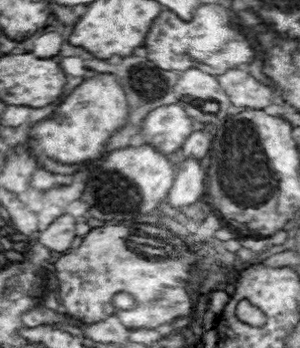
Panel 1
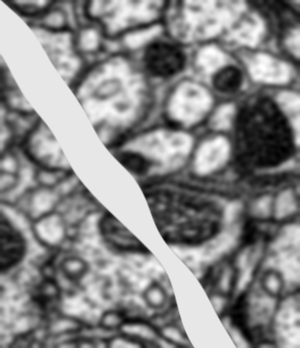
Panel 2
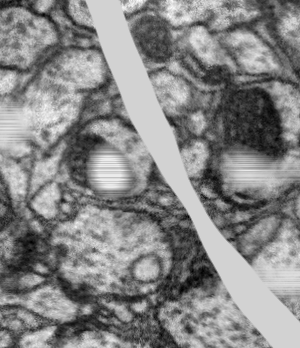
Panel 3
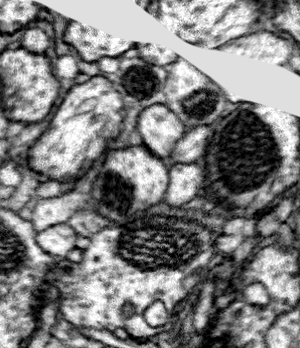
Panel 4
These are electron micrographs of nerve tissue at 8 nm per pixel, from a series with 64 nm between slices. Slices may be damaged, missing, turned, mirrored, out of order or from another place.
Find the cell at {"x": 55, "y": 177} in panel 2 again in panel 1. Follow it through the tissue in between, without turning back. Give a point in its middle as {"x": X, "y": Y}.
{"x": 43, "y": 180}

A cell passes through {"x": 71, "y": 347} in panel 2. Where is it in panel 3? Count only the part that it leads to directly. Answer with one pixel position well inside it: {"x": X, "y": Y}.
{"x": 35, "y": 342}

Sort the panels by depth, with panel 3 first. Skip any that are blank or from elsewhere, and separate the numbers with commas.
3, 1, 4, 2

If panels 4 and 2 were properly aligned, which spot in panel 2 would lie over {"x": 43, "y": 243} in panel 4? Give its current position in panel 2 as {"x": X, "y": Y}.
{"x": 39, "y": 232}

